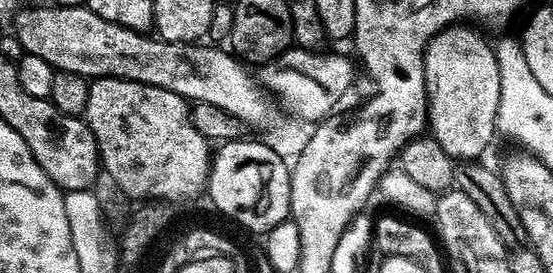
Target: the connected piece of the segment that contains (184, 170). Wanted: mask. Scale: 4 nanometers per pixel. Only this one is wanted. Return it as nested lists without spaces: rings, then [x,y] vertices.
[[[97,77],[89,84],[89,96],[87,97],[87,109],[83,116],[88,123],[91,133],[97,142],[97,154],[99,156],[100,166],[107,174],[113,178],[113,183],[126,195],[129,199],[141,199],[137,201],[164,201],[166,204],[177,203],[180,199],[193,199],[197,194],[206,190],[209,182],[209,171],[211,168],[211,143],[206,139],[203,133],[199,133],[199,129],[193,124],[191,118],[190,104],[182,97],[176,95],[174,91],[168,91],[162,87],[152,87],[146,83],[136,83],[130,79],[111,79],[108,77]]]

